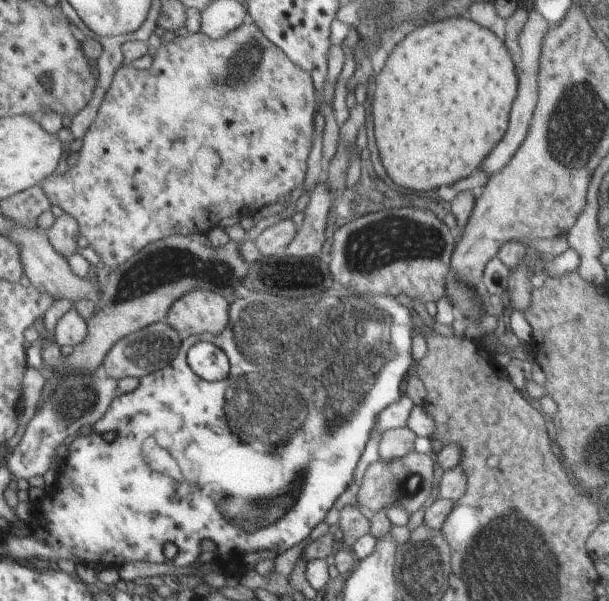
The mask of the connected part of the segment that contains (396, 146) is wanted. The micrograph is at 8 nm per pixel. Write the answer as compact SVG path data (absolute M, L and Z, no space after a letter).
M443 17L434 22L429 21L425 27L415 28L409 35L399 42L381 69L379 76L375 78L376 84L373 87L374 100L372 102L372 114L374 135L378 151L380 153L381 163L387 171L387 175L395 183L403 187L409 187L413 191L431 191L431 189L441 189L441 185L446 187L457 183L459 179L465 179L471 175L473 171L479 169L482 161L490 154L490 151L495 147L495 143L499 143L501 138L508 130L510 111L517 93L518 77L515 73L513 59L507 50L504 41L497 39L490 30L487 31L483 26L477 24L471 19L457 19L457 17Z

